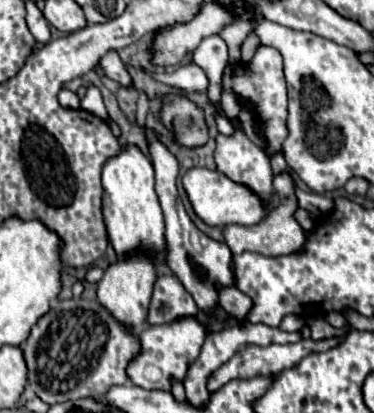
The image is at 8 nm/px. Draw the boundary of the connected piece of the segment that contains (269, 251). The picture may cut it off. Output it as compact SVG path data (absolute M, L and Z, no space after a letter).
M280 174L274 178L274 196L272 196L272 212L264 218L264 222L254 224L254 226L238 226L238 224L230 224L222 228L224 234L224 242L228 244L232 254L242 254L246 250L250 252L260 252L264 256L282 256L282 254L292 254L298 252L304 244L306 232L300 228L300 224L292 218L294 210L298 208L296 196L294 196L294 186L290 176Z

